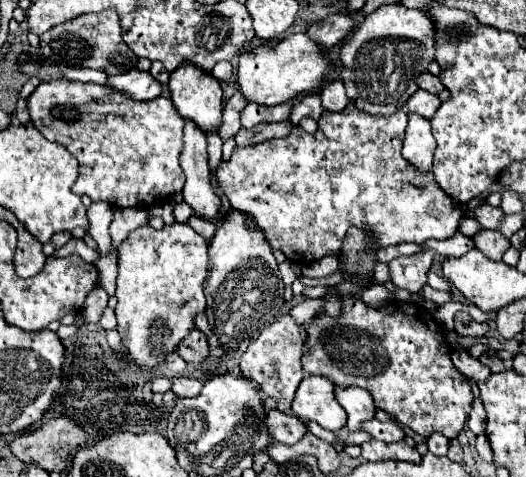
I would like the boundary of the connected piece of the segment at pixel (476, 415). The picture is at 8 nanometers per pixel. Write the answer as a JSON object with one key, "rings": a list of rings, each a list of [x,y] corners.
{"rings":[[[475,398],[469,420],[467,420],[467,426],[475,436],[479,436],[479,434],[485,434],[485,420],[487,420],[487,416],[485,416],[483,402],[481,402],[481,398]]]}

